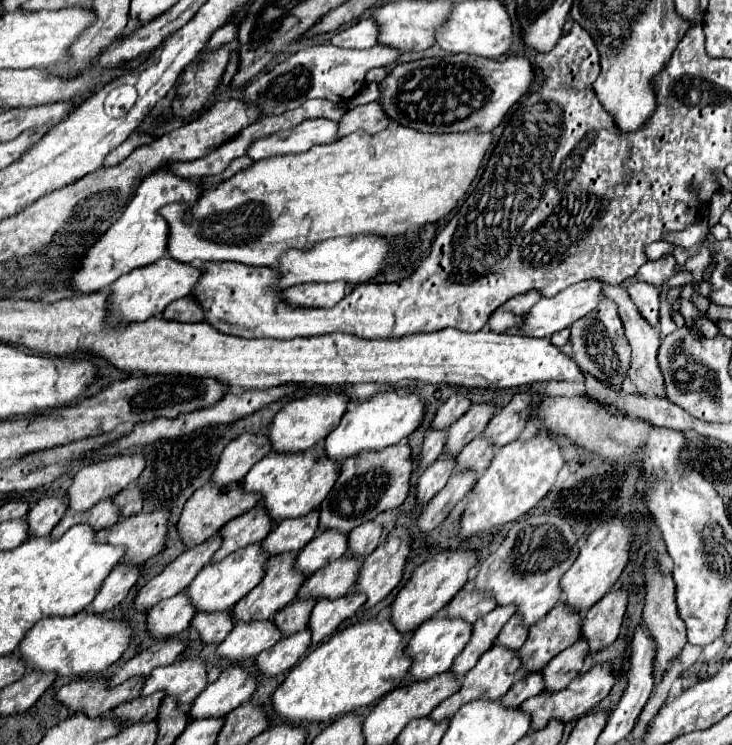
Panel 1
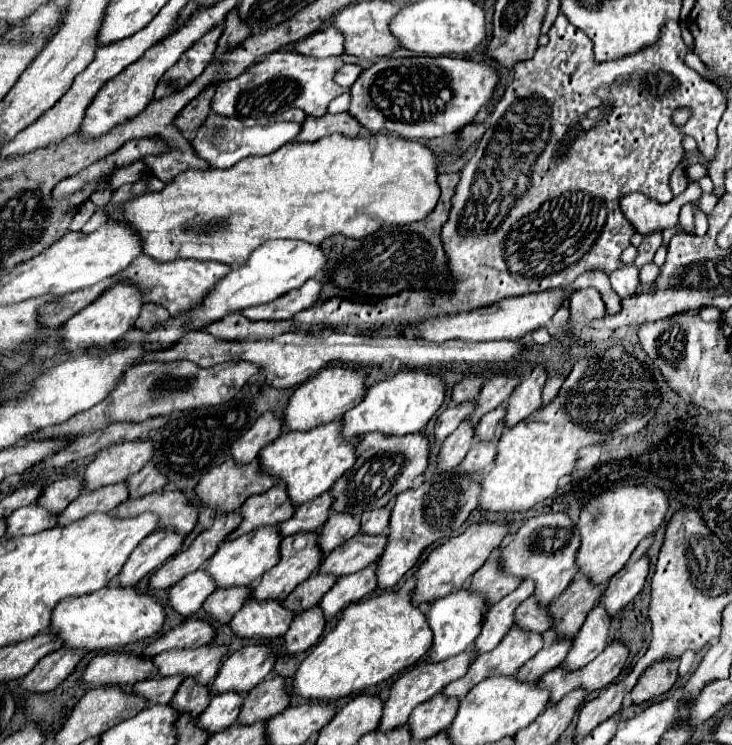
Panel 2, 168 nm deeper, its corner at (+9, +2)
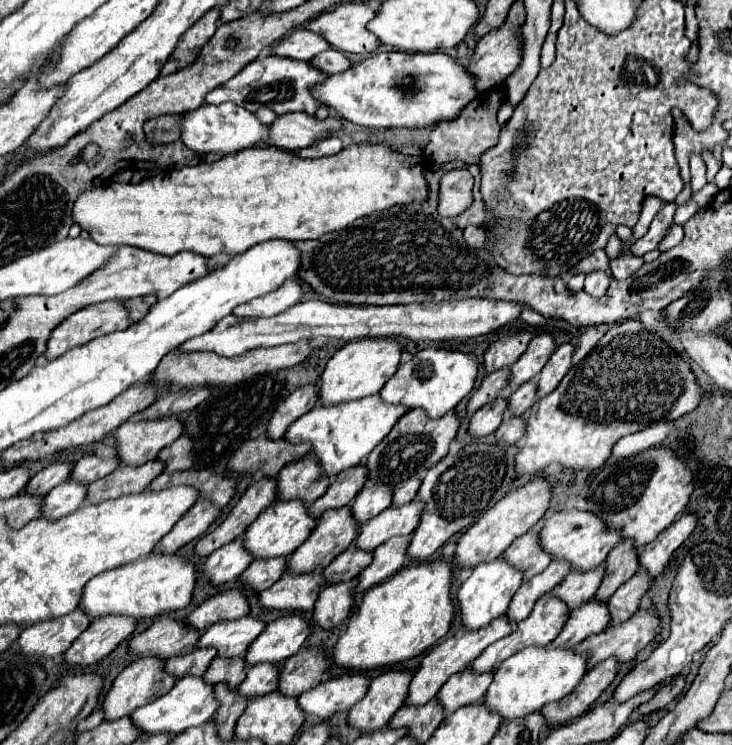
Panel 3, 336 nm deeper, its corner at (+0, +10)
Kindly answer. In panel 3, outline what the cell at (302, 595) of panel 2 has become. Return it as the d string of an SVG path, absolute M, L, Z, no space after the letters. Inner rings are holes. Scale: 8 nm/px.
M347 548L329 566L321 570L321 576L325 578L327 584L351 580L361 568L365 568L365 564L369 564L371 558L373 558L371 552L357 552L357 548Z

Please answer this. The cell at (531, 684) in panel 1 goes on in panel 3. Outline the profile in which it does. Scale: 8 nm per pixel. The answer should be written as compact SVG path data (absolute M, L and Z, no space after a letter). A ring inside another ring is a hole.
M589 600L587 604L583 604L583 608L577 608L569 614L563 630L551 642L551 646L553 648L575 648L585 638L605 630L607 622L609 622L609 614L607 614L605 604L597 600Z

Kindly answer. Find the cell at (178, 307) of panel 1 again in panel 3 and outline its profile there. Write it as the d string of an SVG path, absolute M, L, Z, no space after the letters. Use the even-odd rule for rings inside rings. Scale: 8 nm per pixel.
M139 296L139 298L127 300L127 302L125 302L125 306L129 308L131 320L133 320L133 322L137 322L137 320L141 320L141 318L149 312L149 308L151 308L155 302L157 302L157 298L155 298L155 296Z

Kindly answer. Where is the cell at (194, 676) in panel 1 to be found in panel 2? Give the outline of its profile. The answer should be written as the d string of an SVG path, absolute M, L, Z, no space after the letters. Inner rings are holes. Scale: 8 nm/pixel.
M200 646L200 648L174 648L166 650L158 656L154 656L154 664L160 670L160 676L194 676L200 684L210 684L218 670L222 660L228 656L226 646Z

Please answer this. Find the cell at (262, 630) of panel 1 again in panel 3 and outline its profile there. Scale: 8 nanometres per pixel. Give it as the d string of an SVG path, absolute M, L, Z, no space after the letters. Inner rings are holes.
M319 572L311 574L283 574L271 588L259 594L259 604L265 610L291 610L291 612L307 612L313 608L321 584L325 586Z

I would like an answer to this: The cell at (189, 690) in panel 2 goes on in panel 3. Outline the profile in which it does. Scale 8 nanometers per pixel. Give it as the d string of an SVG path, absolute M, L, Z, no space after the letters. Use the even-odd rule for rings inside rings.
M219 656L213 658L211 666L207 668L207 672L203 674L203 680L207 684L219 684L219 682L225 682L229 684L227 688L235 690L237 684L245 678L245 662L241 658L237 660L221 660Z

